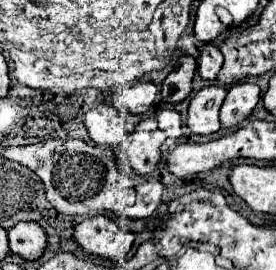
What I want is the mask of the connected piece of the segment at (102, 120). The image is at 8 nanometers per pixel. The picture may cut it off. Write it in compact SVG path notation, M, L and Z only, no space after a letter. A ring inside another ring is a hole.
M98 105L84 115L90 139L100 147L116 147L128 139L128 129L118 109L112 105Z

